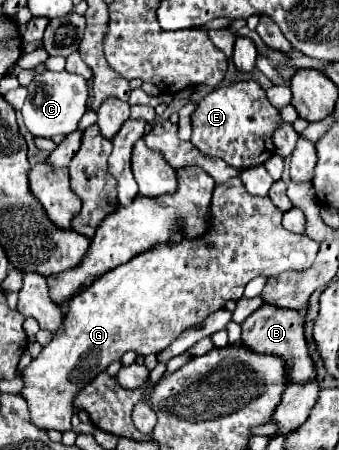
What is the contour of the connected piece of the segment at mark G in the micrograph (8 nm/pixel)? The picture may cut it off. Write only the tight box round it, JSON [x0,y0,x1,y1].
[18,178,318,430]

